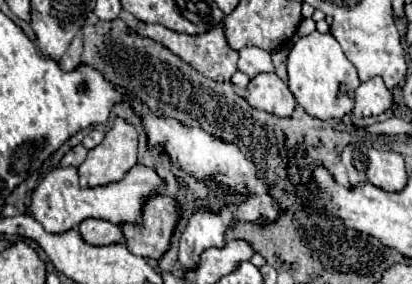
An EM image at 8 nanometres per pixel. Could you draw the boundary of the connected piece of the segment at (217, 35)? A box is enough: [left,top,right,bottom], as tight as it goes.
[133,24,239,82]

